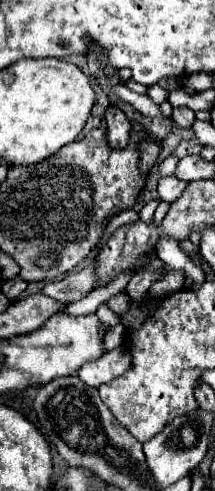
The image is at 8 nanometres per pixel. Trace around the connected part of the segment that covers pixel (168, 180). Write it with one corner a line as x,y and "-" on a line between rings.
166,176
166,178
160,178
160,184
158,184
158,198
162,202
174,202
182,190
186,188
186,182
174,178
174,176

